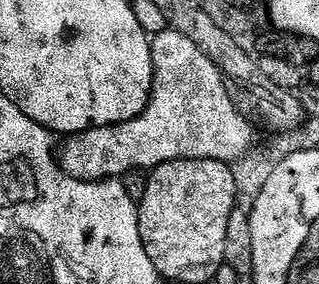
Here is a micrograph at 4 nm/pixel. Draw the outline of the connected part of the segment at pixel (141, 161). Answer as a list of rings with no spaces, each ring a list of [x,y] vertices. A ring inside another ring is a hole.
[[[166,30],[152,37],[153,46],[153,94],[149,105],[142,116],[131,122],[123,122],[106,128],[92,128],[86,132],[76,133],[64,141],[65,153],[59,156],[59,163],[66,174],[77,180],[108,180],[124,178],[128,172],[152,170],[176,160],[224,160],[236,162],[242,160],[254,147],[254,125],[246,120],[244,114],[235,106],[229,93],[229,86],[217,63],[191,38],[183,38],[183,34]]]

